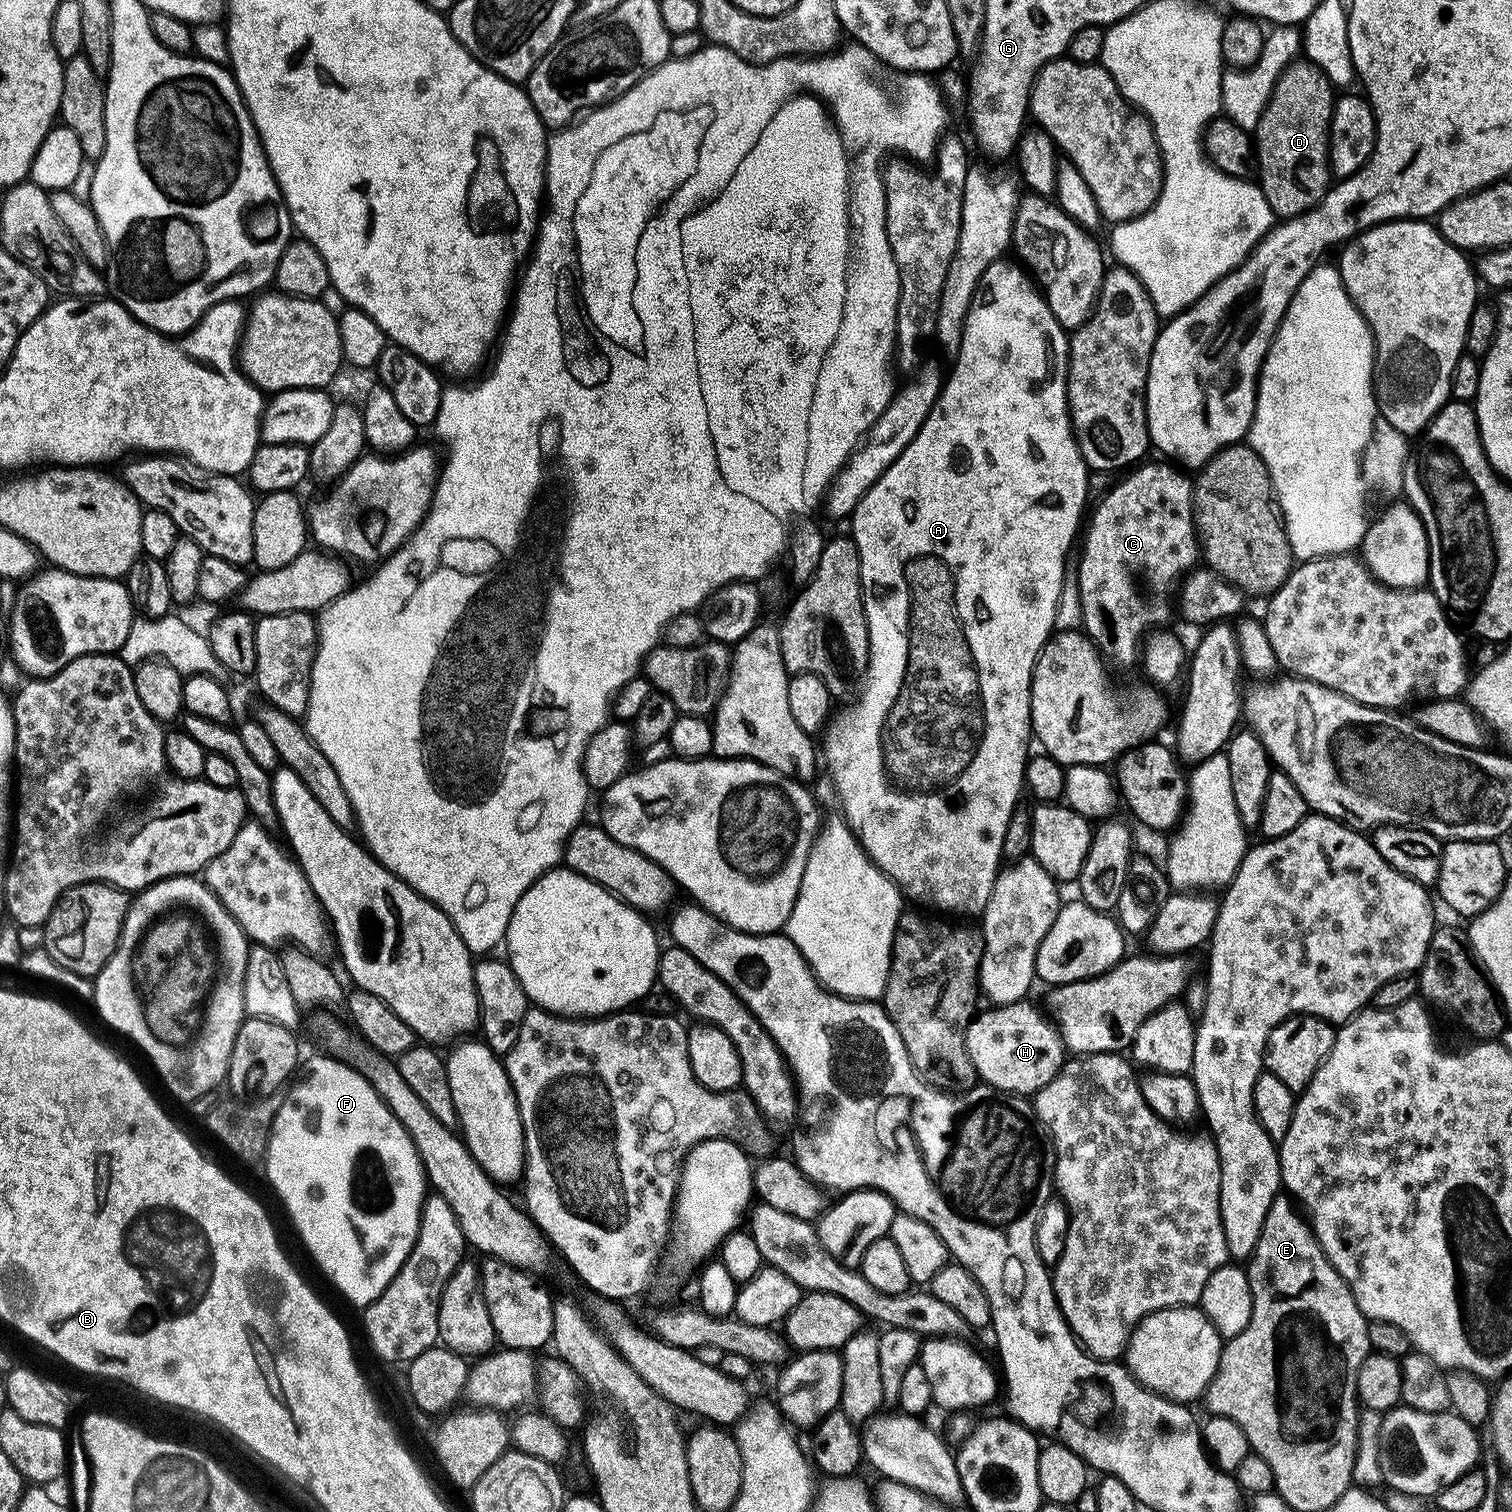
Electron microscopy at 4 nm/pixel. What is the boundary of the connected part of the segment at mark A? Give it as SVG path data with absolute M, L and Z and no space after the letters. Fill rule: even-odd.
M1001 262L986 270L966 318L962 350L954 360L956 369L947 377L940 401L922 426L918 438L914 438L911 446L862 498L850 518L850 536L860 551L860 587L865 591L864 604L870 604L870 612L864 613L870 614L868 641L872 647L872 656L868 659L866 669L868 685L864 688L864 701L860 706L853 707L854 718L849 719L846 730L836 732L836 736L832 736L832 744L822 744L823 759L824 756L828 759L828 772L832 775L836 796L844 807L842 815L872 863L895 882L901 893L933 904L937 913L953 912L956 916L976 918L983 917L992 897L997 875L1002 868L1004 839L1011 818L1021 803L1020 795L1026 792L1025 772L1030 761L1028 743L1034 740L1032 676L1036 672L1040 653L1057 631L1056 612L1066 587L1064 575L1068 572L1068 555L1072 552L1076 535L1077 540L1081 535L1086 520L1084 507L1088 504L1090 475L1072 426L1072 413L1068 410L1069 333L1058 322L1058 318L1054 318L1048 301L1044 299L1033 277L1019 263L1008 263ZM924 552L938 552L944 556L944 568L952 576L952 586L956 588L956 582L960 584L958 596L954 600L950 596L936 600L936 592L924 584L926 578L912 572L918 568L902 568L906 560Z

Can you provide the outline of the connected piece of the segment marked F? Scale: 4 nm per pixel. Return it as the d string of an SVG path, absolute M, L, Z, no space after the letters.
M332 1059L334 1060L310 1061L308 1073L300 1081L297 1079L287 1089L284 1105L282 1110L278 1110L278 1118L272 1127L272 1137L268 1143L266 1165L268 1164L268 1180L272 1183L272 1188L276 1191L277 1198L284 1203L284 1208L288 1211L288 1216L292 1219L292 1224L296 1227L297 1234L304 1239L304 1244L308 1247L309 1254L316 1259L317 1266L328 1275L329 1282L350 1303L357 1304L357 1309L363 1310L370 1307L384 1293L386 1286L390 1286L390 1282L394 1282L394 1278L400 1273L402 1266L406 1266L406 1262L418 1242L420 1223L424 1213L424 1202L429 1195L430 1185L428 1177L424 1175L422 1158L418 1154L410 1134L402 1126L400 1117L395 1116L389 1110L388 1103L376 1093L374 1086L368 1081L367 1077L353 1068L351 1064L345 1064L342 1059Z

